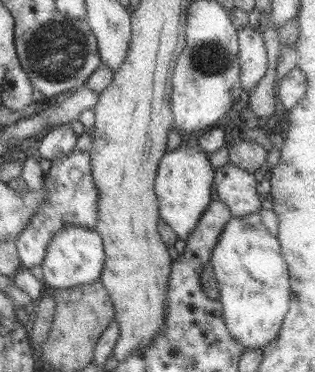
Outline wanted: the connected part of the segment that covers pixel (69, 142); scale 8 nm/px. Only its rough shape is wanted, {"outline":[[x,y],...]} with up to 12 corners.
{"outline":[[71,124],[44,136],[38,150],[53,162],[75,152],[79,135]]}

